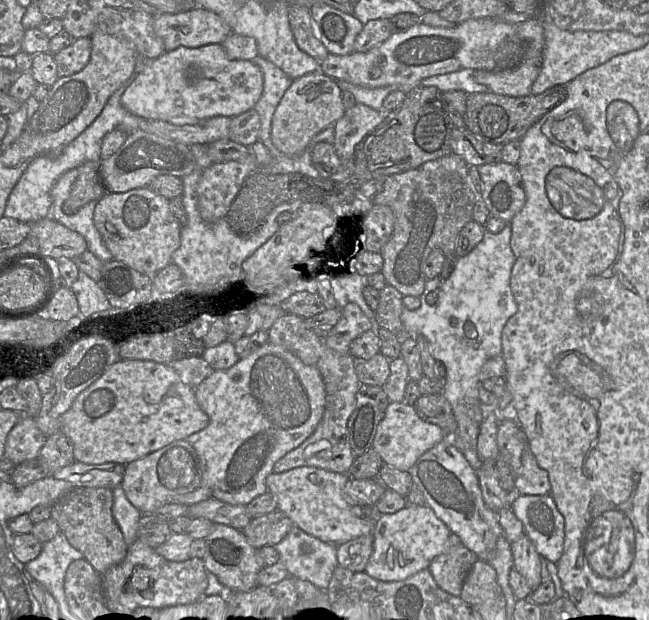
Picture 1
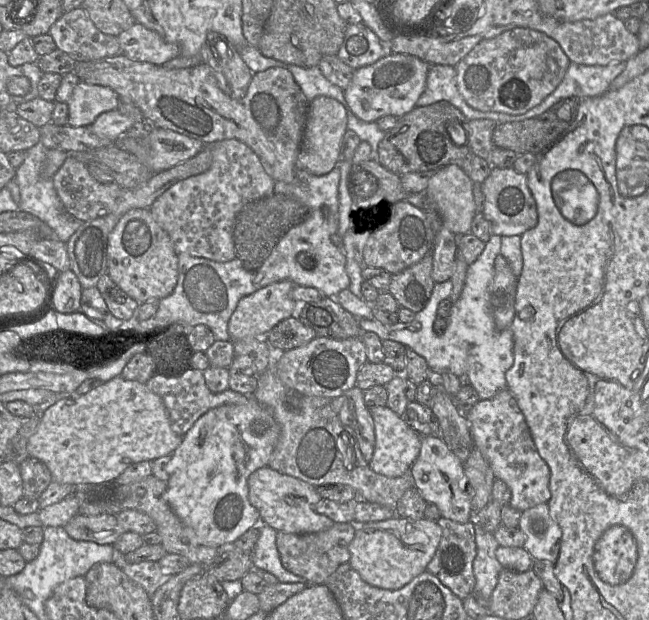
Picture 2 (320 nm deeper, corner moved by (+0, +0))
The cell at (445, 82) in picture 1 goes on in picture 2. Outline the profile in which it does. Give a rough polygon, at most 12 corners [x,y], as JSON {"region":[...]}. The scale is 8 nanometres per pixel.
{"region":[[430,65],[426,89],[416,107],[448,101],[469,120],[496,123],[515,115],[480,111],[467,104],[457,86],[457,69]]}

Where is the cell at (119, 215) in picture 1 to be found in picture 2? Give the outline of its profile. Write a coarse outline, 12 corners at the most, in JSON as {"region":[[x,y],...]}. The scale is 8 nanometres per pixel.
{"region":[[150,209],[109,233],[107,273],[139,304],[174,291],[178,256]]}

